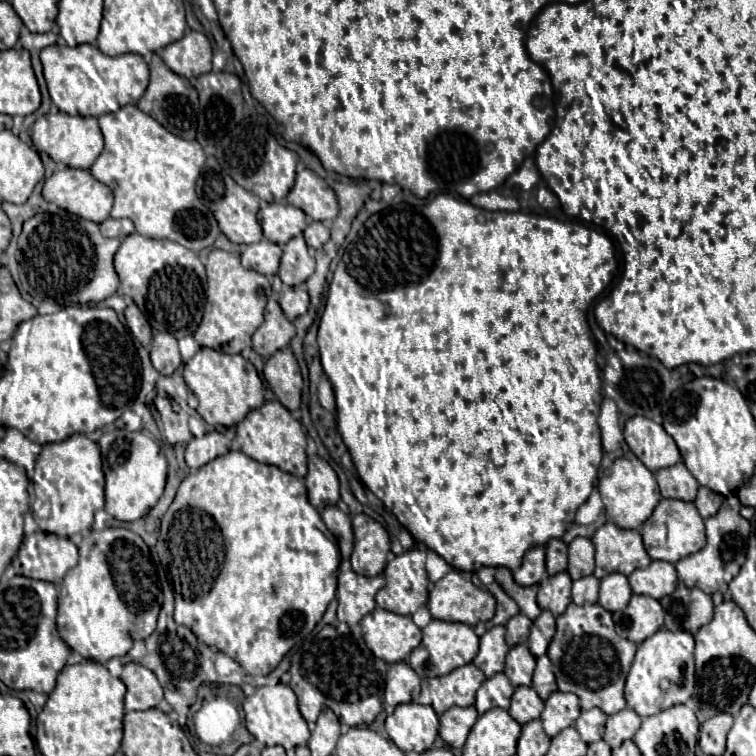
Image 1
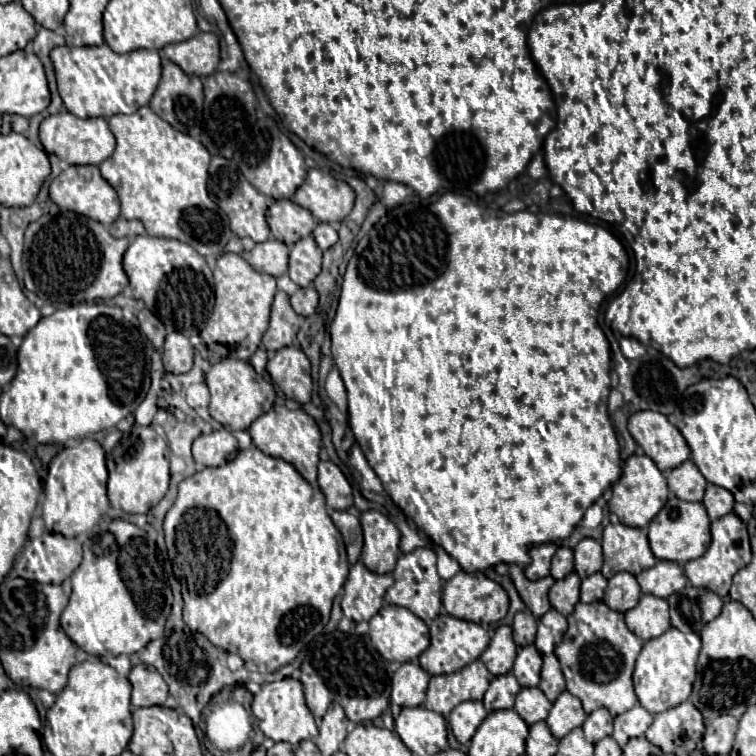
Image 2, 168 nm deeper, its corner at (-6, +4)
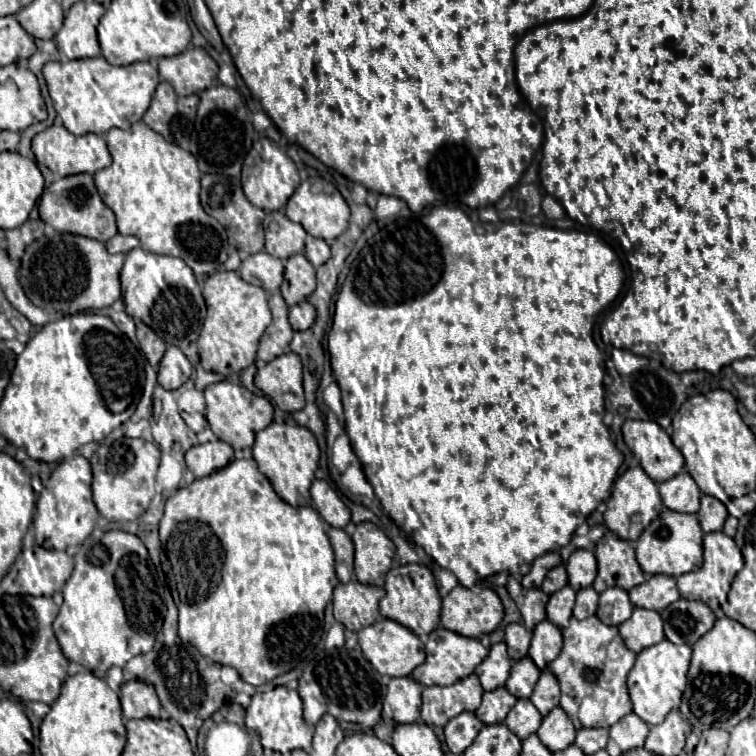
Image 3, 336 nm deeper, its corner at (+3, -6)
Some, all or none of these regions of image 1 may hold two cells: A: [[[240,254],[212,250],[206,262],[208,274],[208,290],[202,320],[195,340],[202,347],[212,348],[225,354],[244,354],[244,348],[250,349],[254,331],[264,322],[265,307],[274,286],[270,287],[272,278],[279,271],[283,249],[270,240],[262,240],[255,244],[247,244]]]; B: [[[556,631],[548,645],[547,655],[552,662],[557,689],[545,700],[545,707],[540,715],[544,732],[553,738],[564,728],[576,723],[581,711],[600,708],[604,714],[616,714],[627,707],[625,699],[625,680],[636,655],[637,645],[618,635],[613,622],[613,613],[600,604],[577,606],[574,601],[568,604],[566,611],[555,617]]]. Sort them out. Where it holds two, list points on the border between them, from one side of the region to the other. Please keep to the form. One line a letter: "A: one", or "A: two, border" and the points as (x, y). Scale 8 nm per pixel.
A: two, border (241, 265), (249, 269), (255, 269), (271, 278)
B: two, border (557, 690), (573, 693), (578, 699), (581, 710)

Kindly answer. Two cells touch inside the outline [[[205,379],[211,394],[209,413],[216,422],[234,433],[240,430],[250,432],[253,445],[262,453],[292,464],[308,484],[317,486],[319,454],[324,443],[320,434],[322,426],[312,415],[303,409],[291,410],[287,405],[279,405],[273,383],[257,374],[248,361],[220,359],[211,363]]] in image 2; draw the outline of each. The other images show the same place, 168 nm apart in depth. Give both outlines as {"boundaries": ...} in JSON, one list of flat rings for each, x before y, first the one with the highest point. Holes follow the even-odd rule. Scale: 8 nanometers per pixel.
{"boundaries":[[[223,358,211,363,205,381,211,394,209,413,216,422,223,424,234,433,248,431,253,422,271,410,279,398,275,386,254,371,248,361]],[[275,404,271,410,257,418,250,426,248,432,252,436,253,445,259,448,262,453,273,458,281,458,284,462,292,464,300,476,311,484,317,486,317,467,320,460,320,449,322,434,321,424,315,421,312,415,303,409,289,409,287,405]]]}

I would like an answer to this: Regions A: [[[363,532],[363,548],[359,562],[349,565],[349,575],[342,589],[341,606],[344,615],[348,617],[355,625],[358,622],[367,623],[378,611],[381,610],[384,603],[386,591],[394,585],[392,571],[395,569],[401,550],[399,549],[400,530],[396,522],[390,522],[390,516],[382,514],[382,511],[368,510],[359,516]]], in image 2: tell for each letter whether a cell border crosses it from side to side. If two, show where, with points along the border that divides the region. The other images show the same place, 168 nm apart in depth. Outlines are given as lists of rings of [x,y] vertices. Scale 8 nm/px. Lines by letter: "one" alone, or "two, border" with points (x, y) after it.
A: two, border (360, 559), (371, 571), (390, 573)

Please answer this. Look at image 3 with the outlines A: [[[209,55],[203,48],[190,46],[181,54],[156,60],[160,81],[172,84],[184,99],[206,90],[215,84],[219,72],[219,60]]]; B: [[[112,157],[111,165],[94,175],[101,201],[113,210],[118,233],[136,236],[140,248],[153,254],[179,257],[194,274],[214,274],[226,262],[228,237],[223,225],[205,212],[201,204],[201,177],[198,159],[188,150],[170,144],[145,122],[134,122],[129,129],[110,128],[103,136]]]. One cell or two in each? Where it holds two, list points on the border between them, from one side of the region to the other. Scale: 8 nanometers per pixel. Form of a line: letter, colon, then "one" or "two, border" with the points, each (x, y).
A: one
B: one

